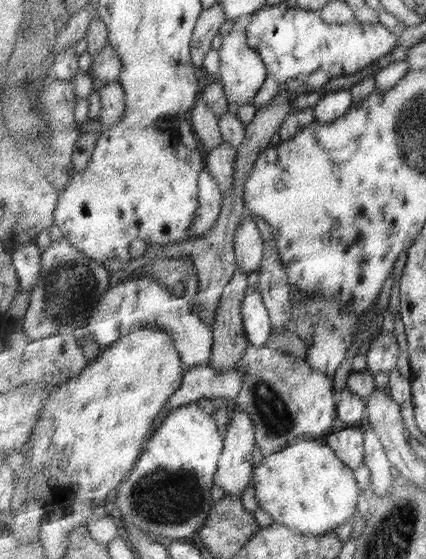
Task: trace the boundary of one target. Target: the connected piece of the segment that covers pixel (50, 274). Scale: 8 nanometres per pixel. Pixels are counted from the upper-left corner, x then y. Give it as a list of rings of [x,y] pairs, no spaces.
[[[60,238],[46,247],[41,255],[40,279],[30,294],[30,303],[23,317],[23,330],[32,340],[42,340],[59,334],[71,333],[76,328],[87,327],[90,312],[98,306],[100,298],[106,294],[113,281],[117,278],[110,276],[106,266],[91,260],[79,252],[68,239]]]

